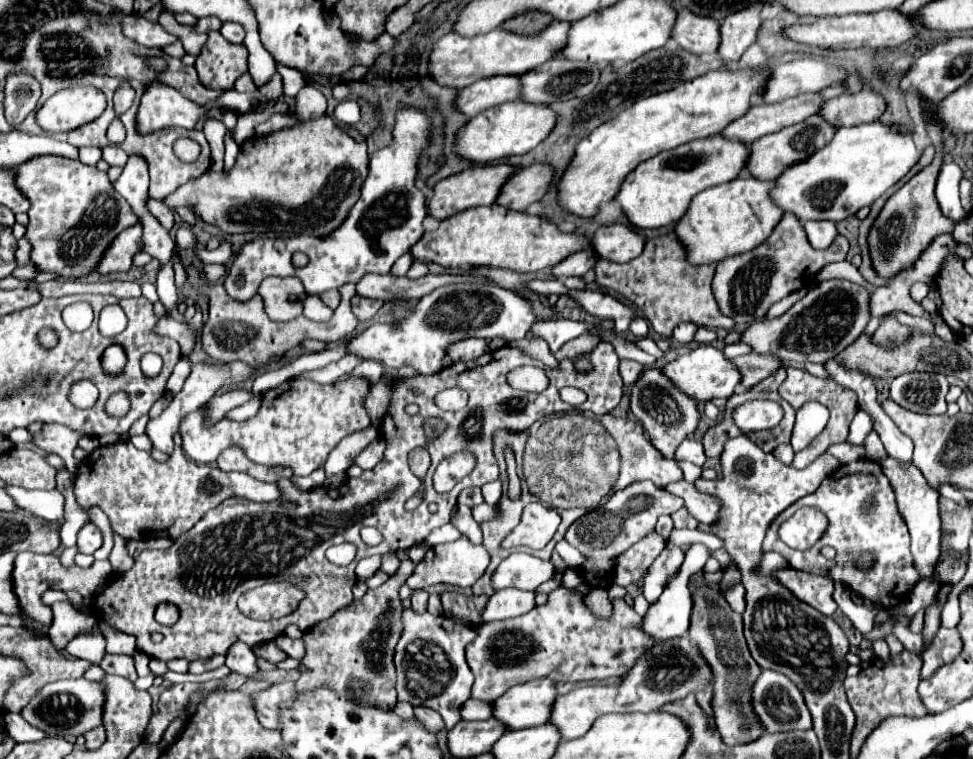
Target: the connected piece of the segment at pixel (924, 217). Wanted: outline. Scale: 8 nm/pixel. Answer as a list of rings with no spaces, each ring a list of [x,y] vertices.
[[[926,117],[926,131],[928,131],[928,137],[932,139],[932,143],[936,145],[936,151],[938,151],[934,161],[926,169],[922,169],[918,175],[914,175],[902,189],[898,189],[886,201],[882,213],[874,221],[874,225],[870,229],[870,235],[868,235],[872,261],[874,261],[876,271],[882,277],[896,275],[904,265],[914,263],[918,259],[918,255],[928,247],[928,243],[936,235],[952,233],[952,229],[954,229],[954,223],[940,213],[938,201],[934,197],[934,183],[936,183],[936,177],[938,177],[940,165],[944,161],[944,157],[940,153],[940,149],[942,149],[942,129],[936,123],[928,121],[928,117]]]

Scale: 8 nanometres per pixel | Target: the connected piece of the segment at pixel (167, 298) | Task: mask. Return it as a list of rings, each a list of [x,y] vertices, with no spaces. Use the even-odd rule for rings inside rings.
[[[176,255],[170,259],[170,263],[166,267],[160,269],[157,274],[156,289],[160,302],[166,309],[166,315],[178,301],[178,293],[174,280],[174,263],[176,263]]]

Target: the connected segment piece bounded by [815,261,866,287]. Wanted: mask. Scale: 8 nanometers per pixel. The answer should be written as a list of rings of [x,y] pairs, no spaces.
[[[838,261],[838,263],[828,263],[826,267],[816,274],[815,279],[818,282],[826,281],[830,277],[838,277],[838,279],[848,279],[854,283],[860,283],[866,287],[866,279],[860,275],[858,267],[854,267],[850,261]]]

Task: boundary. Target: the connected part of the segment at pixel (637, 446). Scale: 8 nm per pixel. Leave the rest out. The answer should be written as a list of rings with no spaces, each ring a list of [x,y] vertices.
[[[606,413],[606,415],[598,415],[596,417],[602,425],[608,427],[608,431],[612,433],[612,437],[616,439],[618,443],[618,449],[620,449],[620,457],[622,457],[622,463],[620,463],[620,477],[614,485],[614,491],[622,490],[626,485],[634,483],[634,481],[642,481],[642,479],[650,479],[654,481],[654,485],[658,487],[666,487],[670,481],[680,481],[683,479],[682,469],[678,467],[675,460],[669,460],[662,457],[658,453],[658,449],[648,441],[648,437],[642,433],[642,425],[638,425],[636,421],[630,421],[630,419],[624,419],[624,417],[616,417],[612,413]]]

